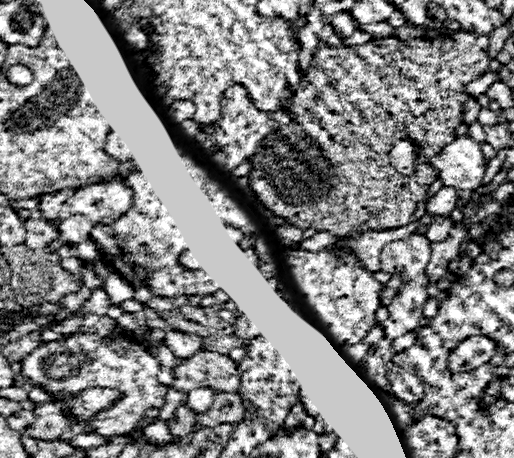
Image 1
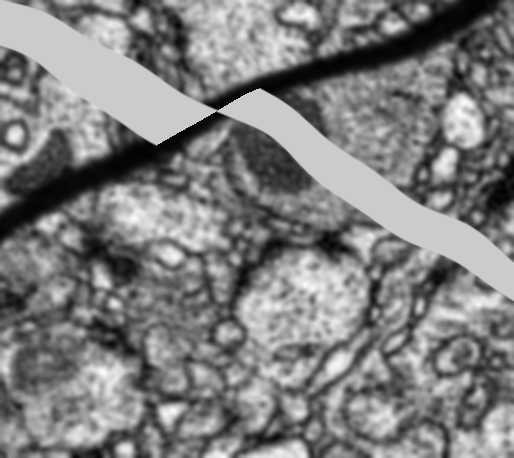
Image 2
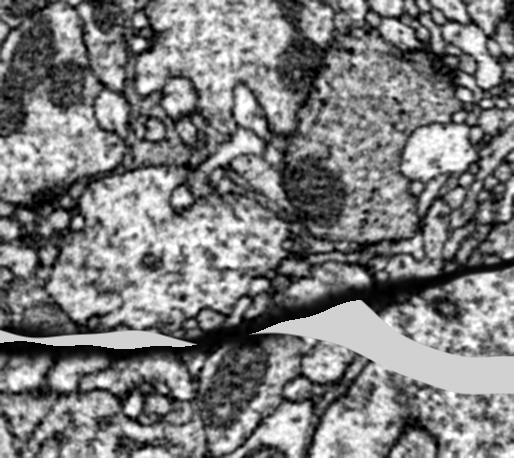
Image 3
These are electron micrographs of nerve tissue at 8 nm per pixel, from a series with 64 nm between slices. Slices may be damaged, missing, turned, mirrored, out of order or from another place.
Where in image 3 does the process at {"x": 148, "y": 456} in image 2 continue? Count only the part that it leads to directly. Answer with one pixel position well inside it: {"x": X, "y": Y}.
{"x": 154, "y": 402}

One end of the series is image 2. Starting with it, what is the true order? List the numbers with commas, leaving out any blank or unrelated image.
2, 1, 3

